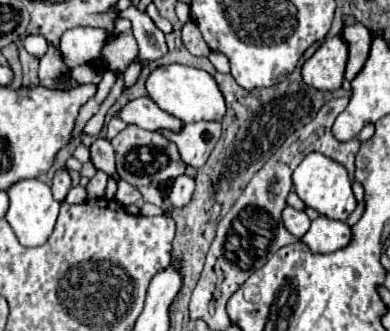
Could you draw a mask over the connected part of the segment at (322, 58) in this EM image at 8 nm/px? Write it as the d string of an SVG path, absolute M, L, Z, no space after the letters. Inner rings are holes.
M340 36L324 44L302 64L302 80L316 90L338 90L344 82L348 48Z

